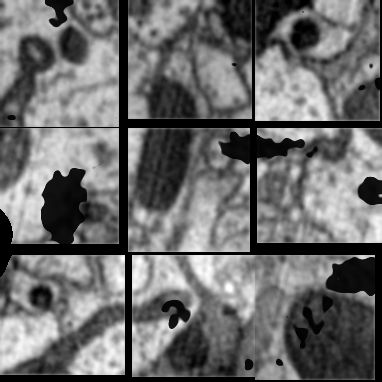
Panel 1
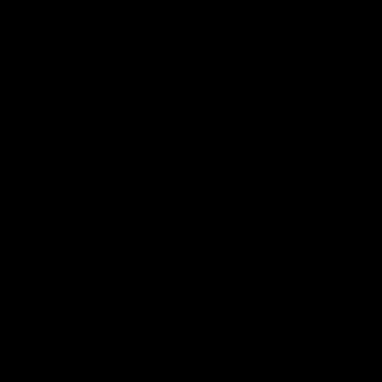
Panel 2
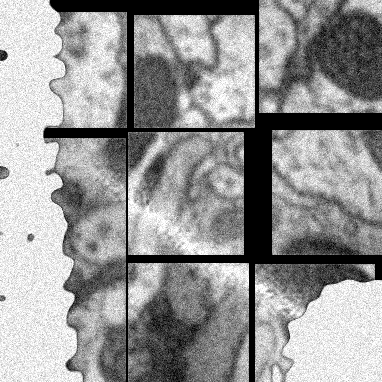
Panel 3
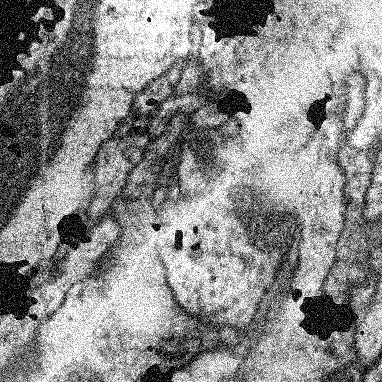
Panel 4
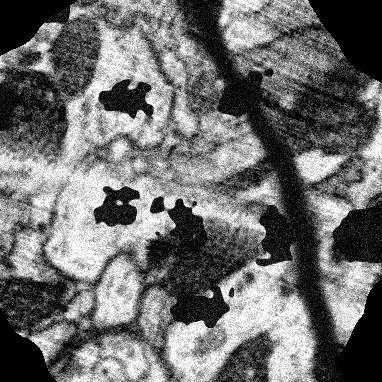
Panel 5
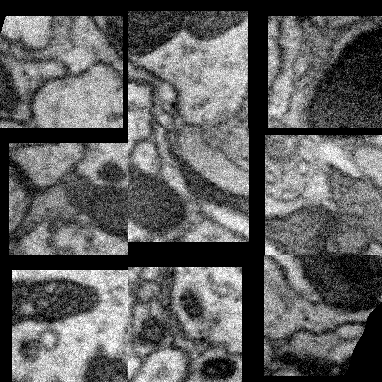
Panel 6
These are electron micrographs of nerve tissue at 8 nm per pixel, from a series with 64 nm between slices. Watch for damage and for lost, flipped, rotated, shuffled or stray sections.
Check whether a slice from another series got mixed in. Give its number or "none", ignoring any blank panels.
4

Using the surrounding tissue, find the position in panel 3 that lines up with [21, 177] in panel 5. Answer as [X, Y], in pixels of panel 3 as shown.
[326, 1]

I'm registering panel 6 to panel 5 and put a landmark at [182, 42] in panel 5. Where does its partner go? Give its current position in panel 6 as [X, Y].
[306, 93]

